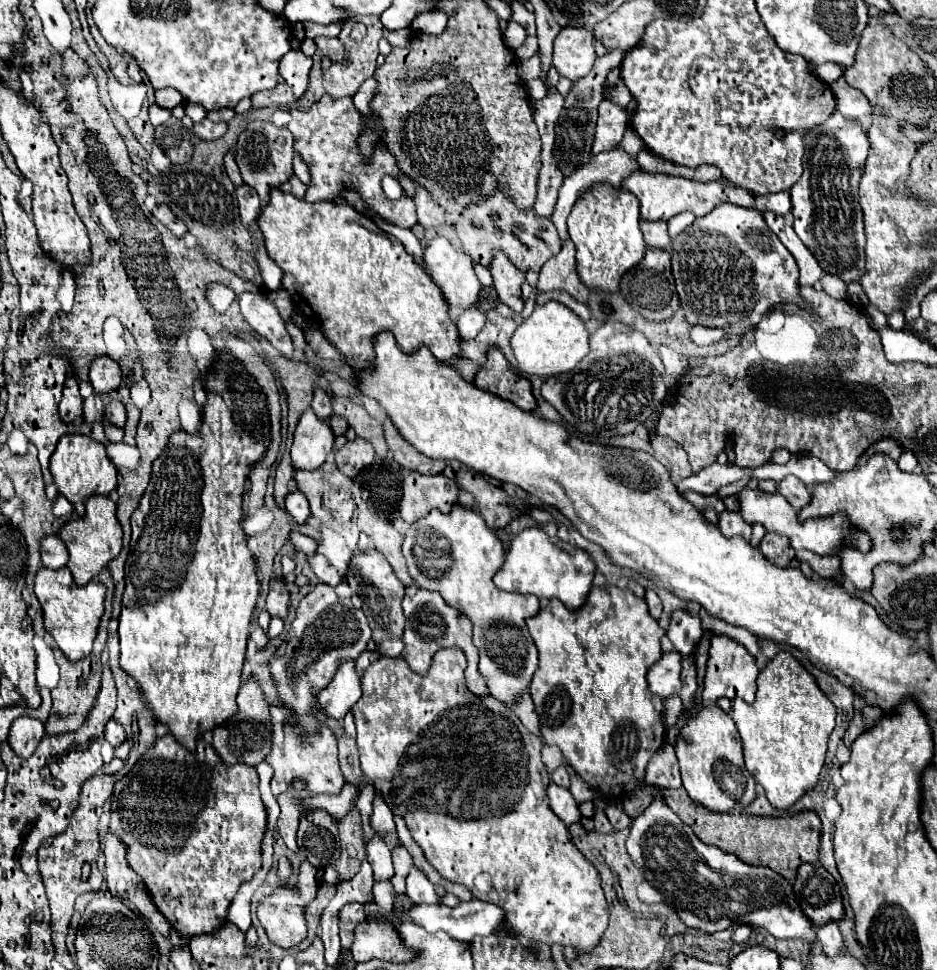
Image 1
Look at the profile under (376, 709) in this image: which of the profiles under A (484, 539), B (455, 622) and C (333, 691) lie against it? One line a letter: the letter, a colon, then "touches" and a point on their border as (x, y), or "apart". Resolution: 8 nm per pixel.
A: touches (499, 700)
B: touches (431, 661)
C: touches (361, 693)

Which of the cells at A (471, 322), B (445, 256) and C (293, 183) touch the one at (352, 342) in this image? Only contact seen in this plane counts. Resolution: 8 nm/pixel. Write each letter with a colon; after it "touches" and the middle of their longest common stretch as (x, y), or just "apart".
A: touches (457, 332)
B: touches (435, 284)
C: touches (291, 193)

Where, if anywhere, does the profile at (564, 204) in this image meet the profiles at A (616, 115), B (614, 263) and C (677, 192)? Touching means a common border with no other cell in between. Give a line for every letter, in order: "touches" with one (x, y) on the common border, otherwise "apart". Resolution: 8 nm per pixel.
A: touches (604, 151)
B: touches (581, 197)
C: touches (627, 175)

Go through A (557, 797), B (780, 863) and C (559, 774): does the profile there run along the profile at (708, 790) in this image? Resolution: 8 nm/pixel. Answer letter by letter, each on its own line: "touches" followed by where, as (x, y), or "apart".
A: apart
B: touches (705, 807)
C: apart

